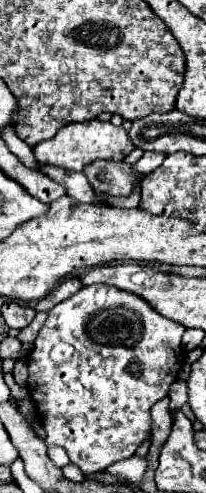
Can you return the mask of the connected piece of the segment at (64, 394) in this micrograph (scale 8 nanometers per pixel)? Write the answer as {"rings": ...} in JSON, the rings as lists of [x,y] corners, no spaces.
{"rings":[[[92,284],[92,286],[84,286],[80,288],[74,296],[70,296],[68,300],[56,304],[50,312],[48,312],[48,318],[42,326],[42,330],[38,332],[38,338],[34,342],[34,350],[28,354],[26,358],[26,364],[28,364],[28,372],[30,372],[30,378],[28,378],[28,390],[30,390],[30,396],[36,404],[36,410],[40,414],[40,422],[48,434],[46,438],[46,444],[60,444],[62,448],[66,448],[72,464],[76,464],[84,474],[96,474],[96,472],[102,472],[106,470],[110,464],[118,462],[118,460],[126,460],[130,456],[136,454],[138,446],[148,438],[152,436],[152,416],[150,416],[150,408],[168,396],[168,390],[172,386],[172,382],[176,380],[178,376],[178,370],[182,366],[182,360],[184,360],[184,352],[182,352],[182,334],[184,334],[184,326],[160,316],[154,308],[150,308],[142,298],[138,298],[136,294],[132,292],[124,292],[124,290],[118,290],[118,288],[110,288],[110,286],[104,286],[104,284]]]}

